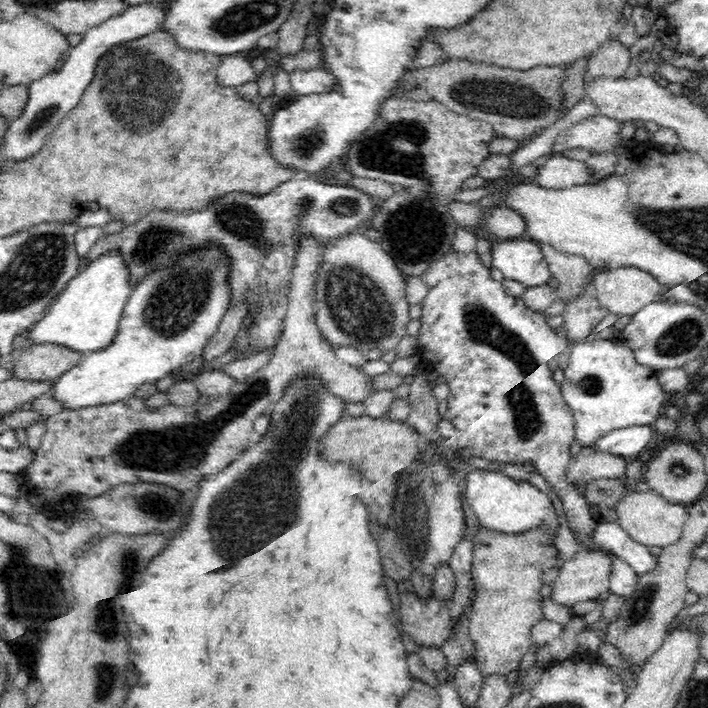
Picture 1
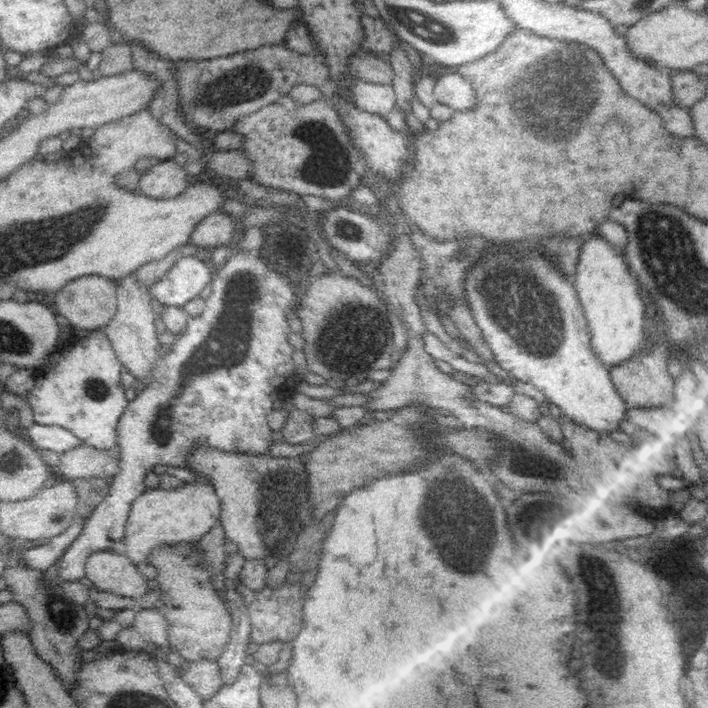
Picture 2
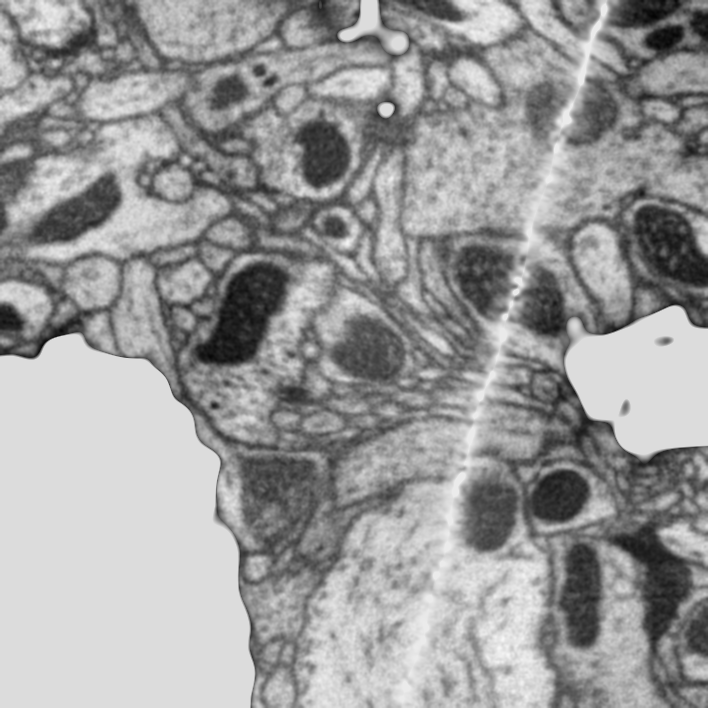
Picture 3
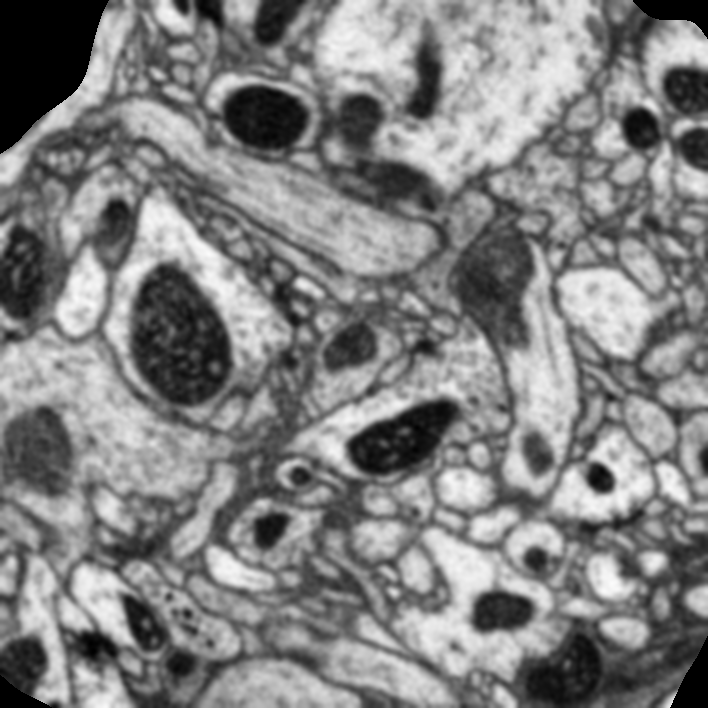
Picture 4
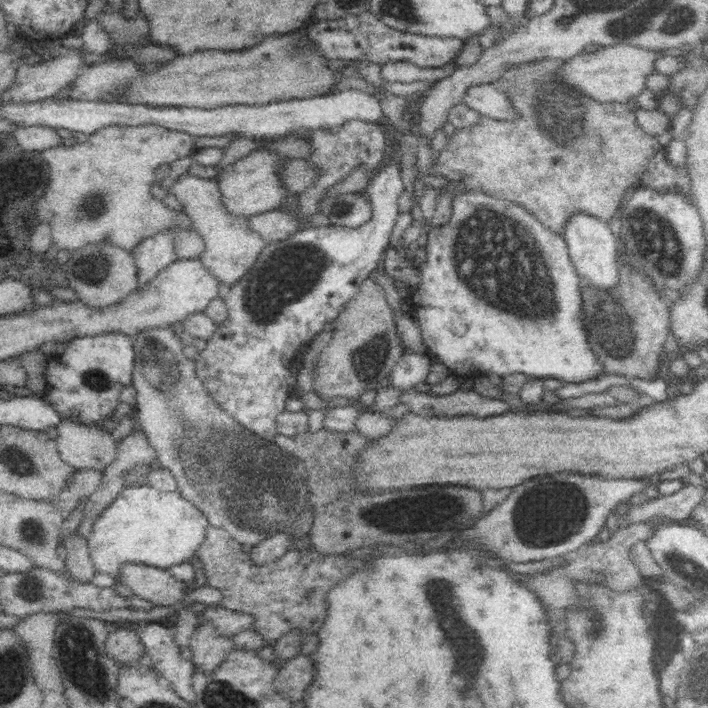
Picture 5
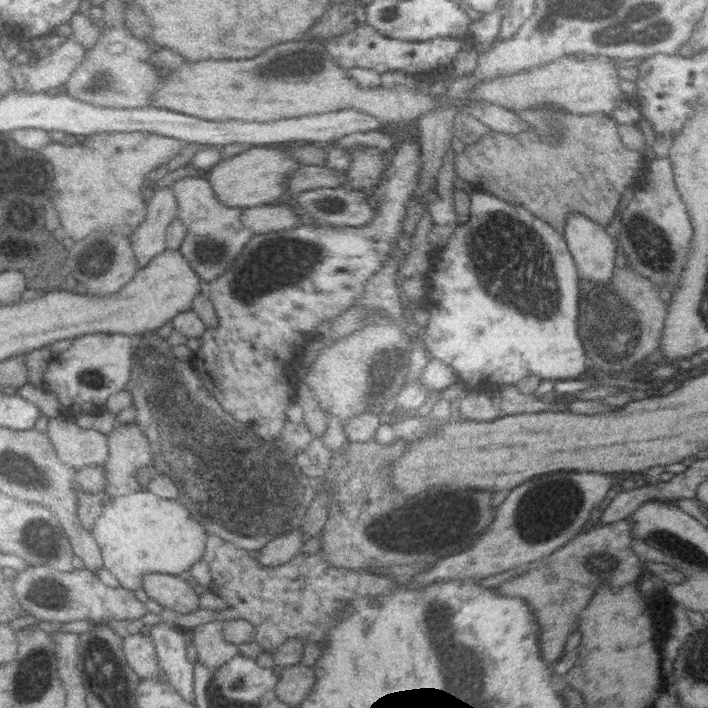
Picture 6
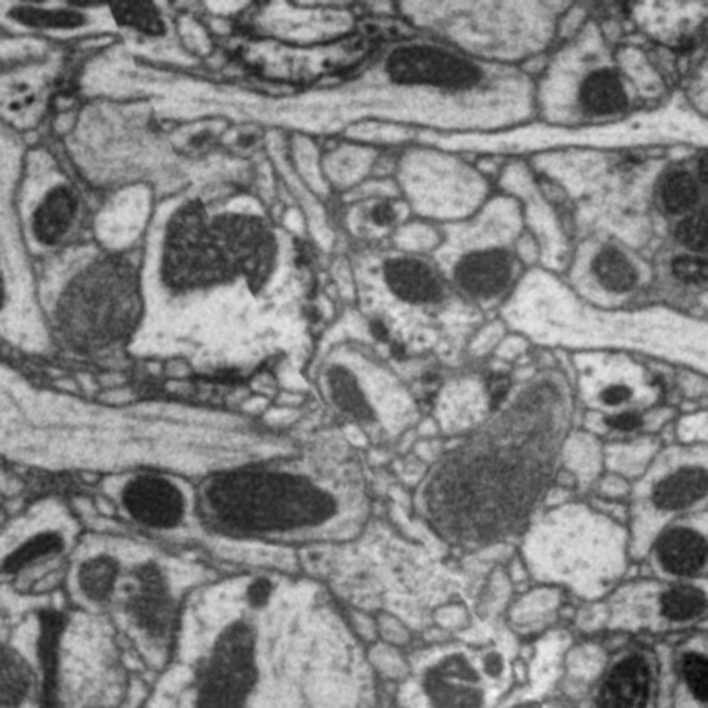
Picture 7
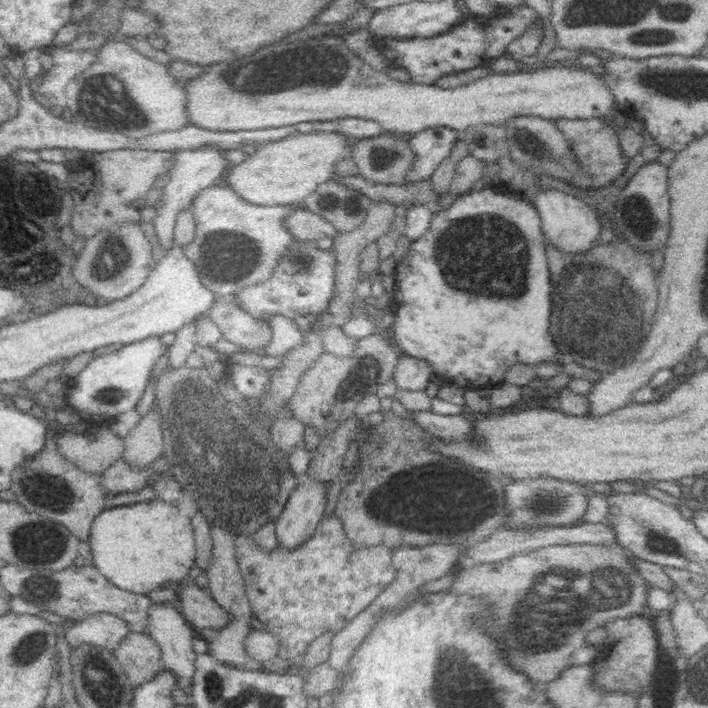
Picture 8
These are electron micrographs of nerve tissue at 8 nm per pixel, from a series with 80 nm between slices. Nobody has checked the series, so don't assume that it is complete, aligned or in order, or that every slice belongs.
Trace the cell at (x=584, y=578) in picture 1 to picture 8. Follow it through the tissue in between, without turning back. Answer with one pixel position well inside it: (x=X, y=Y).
(x=202, y=612)

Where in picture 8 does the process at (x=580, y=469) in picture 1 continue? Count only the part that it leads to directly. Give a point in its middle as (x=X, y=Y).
(x=96, y=457)

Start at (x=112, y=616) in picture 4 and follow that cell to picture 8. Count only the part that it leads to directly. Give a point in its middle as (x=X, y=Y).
(x=415, y=20)

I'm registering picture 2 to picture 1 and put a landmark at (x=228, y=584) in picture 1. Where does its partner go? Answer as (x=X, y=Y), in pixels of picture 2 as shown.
(x=450, y=582)

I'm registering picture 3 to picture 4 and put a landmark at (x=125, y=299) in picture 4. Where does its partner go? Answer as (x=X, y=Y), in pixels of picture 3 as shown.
(x=560, y=274)

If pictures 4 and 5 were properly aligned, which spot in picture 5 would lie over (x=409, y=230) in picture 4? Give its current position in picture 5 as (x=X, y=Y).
(x=372, y=483)

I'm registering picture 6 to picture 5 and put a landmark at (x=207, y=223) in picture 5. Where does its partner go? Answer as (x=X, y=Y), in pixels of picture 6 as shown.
(x=192, y=216)

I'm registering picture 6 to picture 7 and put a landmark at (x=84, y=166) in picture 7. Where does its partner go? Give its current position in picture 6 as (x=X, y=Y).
(x=612, y=187)

